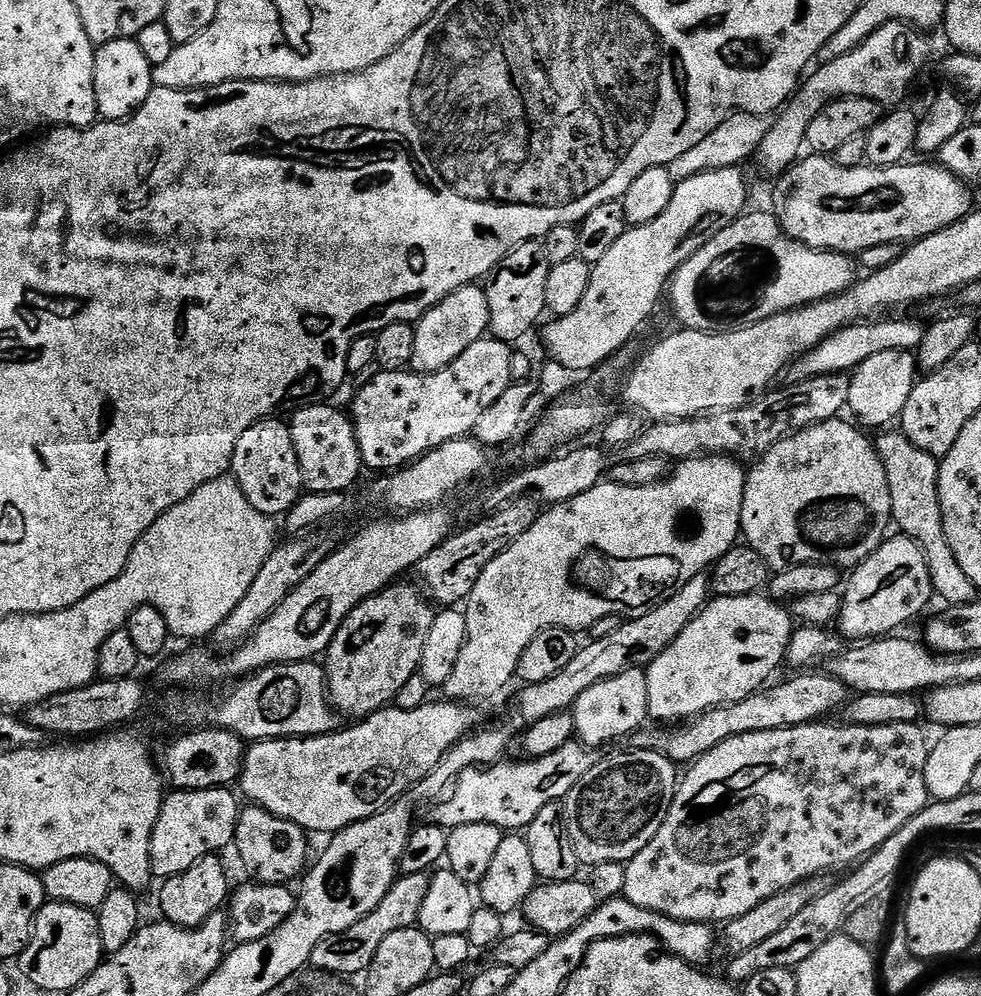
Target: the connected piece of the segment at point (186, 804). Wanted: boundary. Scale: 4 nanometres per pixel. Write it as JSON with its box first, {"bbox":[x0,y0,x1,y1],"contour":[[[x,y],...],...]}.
{"bbox":[150,787,242,881],"contour":[[[231,787],[189,792],[172,790],[165,795],[150,842],[153,877],[161,881],[169,880],[172,876],[190,870],[190,866],[199,860],[223,853],[223,848],[235,841],[236,823],[242,808],[236,805],[237,793],[232,791]]]}

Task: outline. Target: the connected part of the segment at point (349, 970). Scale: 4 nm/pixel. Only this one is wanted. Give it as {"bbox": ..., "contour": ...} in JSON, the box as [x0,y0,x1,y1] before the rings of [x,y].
{"bbox":[311,872,430,976],"contour":[[[419,872],[413,876],[401,875],[399,879],[400,881],[385,896],[383,893],[377,908],[370,914],[366,914],[366,918],[362,918],[357,924],[350,926],[350,930],[346,930],[342,934],[331,936],[330,938],[322,938],[322,942],[318,942],[318,946],[314,946],[311,963],[313,969],[317,968],[320,972],[333,972],[336,976],[352,976],[355,972],[360,972],[359,974],[367,973],[370,962],[374,958],[382,938],[386,938],[386,934],[394,934],[394,930],[406,930],[417,923],[422,902],[426,902],[426,890],[430,879],[429,873]]]}

